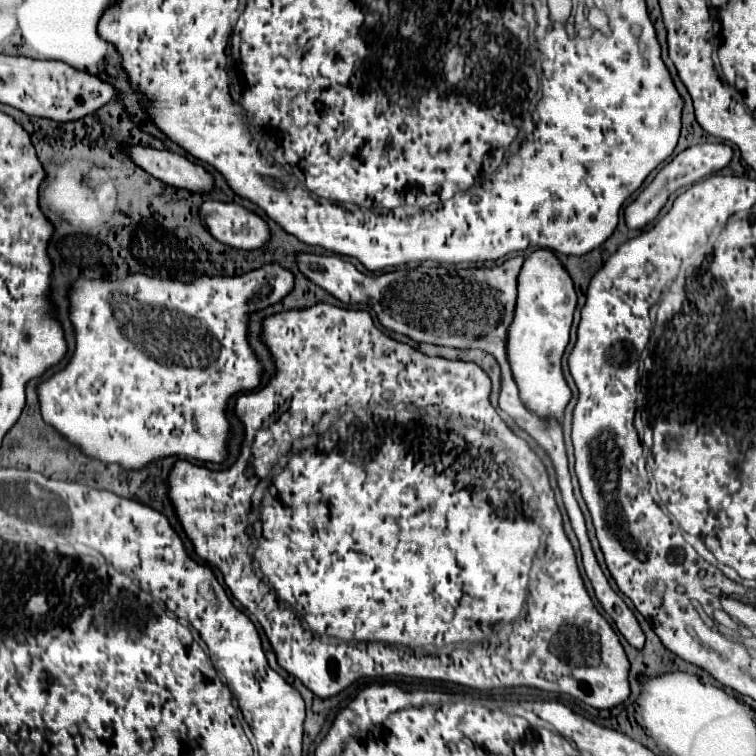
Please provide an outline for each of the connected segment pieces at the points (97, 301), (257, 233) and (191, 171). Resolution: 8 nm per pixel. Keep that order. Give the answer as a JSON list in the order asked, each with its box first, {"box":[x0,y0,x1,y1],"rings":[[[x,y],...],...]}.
[{"box":[37,264,293,472],"rings":[[[267,264],[259,270],[247,272],[243,276],[207,276],[201,274],[199,278],[193,278],[191,282],[183,280],[165,280],[165,278],[151,278],[147,274],[127,274],[127,278],[121,280],[107,280],[107,278],[77,278],[75,286],[71,286],[69,298],[69,320],[75,328],[75,350],[67,362],[67,366],[59,372],[55,372],[51,378],[43,380],[37,386],[37,398],[41,404],[41,416],[43,420],[53,426],[71,446],[81,450],[81,454],[99,460],[103,464],[119,464],[125,472],[131,470],[143,470],[145,466],[169,458],[169,456],[187,456],[201,462],[211,464],[223,464],[229,456],[227,446],[231,438],[231,426],[227,420],[227,402],[237,392],[255,390],[261,384],[263,366],[259,364],[253,348],[249,346],[249,314],[265,310],[271,304],[277,304],[283,296],[289,294],[293,286],[293,274],[277,264]]]},{"box":[199,200,269,250],"rings":[[[205,200],[199,206],[199,218],[213,238],[239,250],[255,250],[269,240],[265,220],[237,204]]]},{"box":[121,144,213,192],"rings":[[[139,144],[121,146],[135,166],[143,168],[147,174],[159,178],[165,184],[187,188],[193,192],[209,192],[213,188],[213,178],[199,164],[189,162],[185,156],[171,154],[167,150],[155,150]]]}]

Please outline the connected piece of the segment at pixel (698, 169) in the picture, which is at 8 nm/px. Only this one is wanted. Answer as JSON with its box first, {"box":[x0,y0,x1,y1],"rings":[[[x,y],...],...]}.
{"box":[625,143,733,230],"rings":[[[703,143],[697,144],[697,146],[691,146],[687,150],[683,150],[681,154],[677,154],[671,162],[667,162],[659,172],[657,176],[653,178],[653,182],[625,208],[625,224],[627,228],[631,230],[641,230],[645,228],[659,212],[661,208],[665,206],[665,202],[669,200],[669,196],[677,190],[677,188],[683,188],[683,186],[691,186],[693,182],[725,168],[729,162],[731,162],[731,156],[733,156],[733,149],[727,143]]]}

